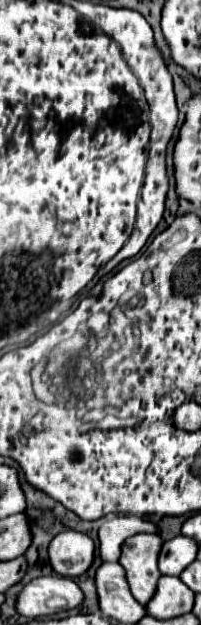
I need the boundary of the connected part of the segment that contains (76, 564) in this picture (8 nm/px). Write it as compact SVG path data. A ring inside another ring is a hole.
M67 530L49 542L49 564L59 576L81 576L93 562L93 550L87 534Z

